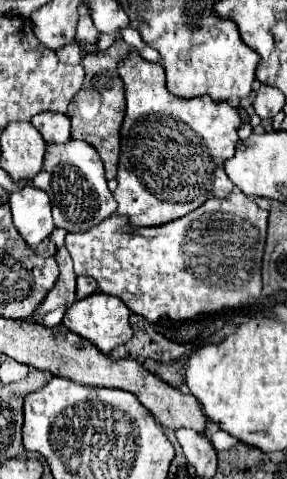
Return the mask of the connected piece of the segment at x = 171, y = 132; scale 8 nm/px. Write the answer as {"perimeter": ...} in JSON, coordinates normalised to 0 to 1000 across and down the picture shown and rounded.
{"perimeter":[[[453,109],[411,134],[418,163],[432,167],[439,192],[439,242],[425,255],[425,301],[432,317],[411,342],[411,392],[397,418],[411,422],[404,447],[439,451],[453,472],[557,472],[648,451],[718,422],[718,413],[787,413],[815,384],[780,359],[780,334],[815,326],[829,301],[829,263],[843,259],[836,238],[794,213],[753,213],[732,200],[620,205],[585,192],[571,142],[557,134],[509,129],[481,109]]]}

